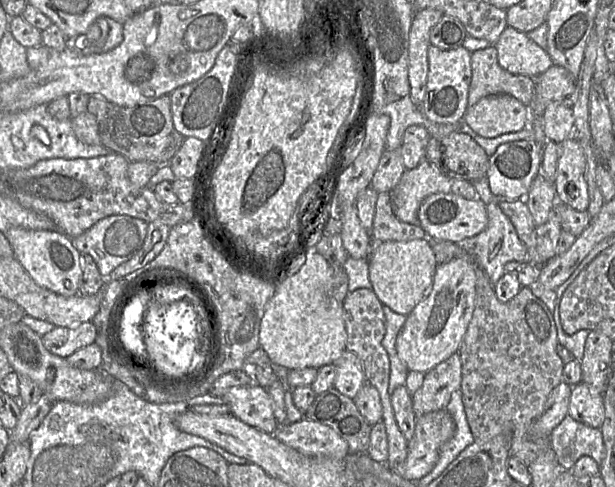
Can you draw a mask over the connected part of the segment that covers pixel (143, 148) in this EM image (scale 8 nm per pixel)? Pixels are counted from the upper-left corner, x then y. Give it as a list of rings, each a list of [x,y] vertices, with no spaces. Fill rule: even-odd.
[[[90,95],[87,111],[96,117],[101,145],[122,154],[129,162],[169,163],[185,139],[174,127],[170,95],[133,107],[123,107],[101,96]]]

